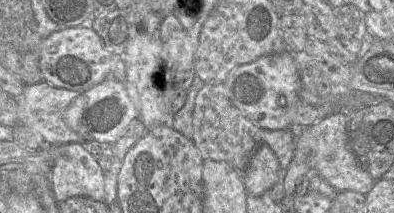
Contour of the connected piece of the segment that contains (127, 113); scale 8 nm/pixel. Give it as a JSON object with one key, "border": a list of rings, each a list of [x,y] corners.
{"border":[[[112,77],[84,92],[55,87],[42,80],[26,84],[16,100],[19,124],[38,132],[52,146],[68,143],[113,145],[132,120],[138,117],[137,107],[129,96],[125,82]]]}

